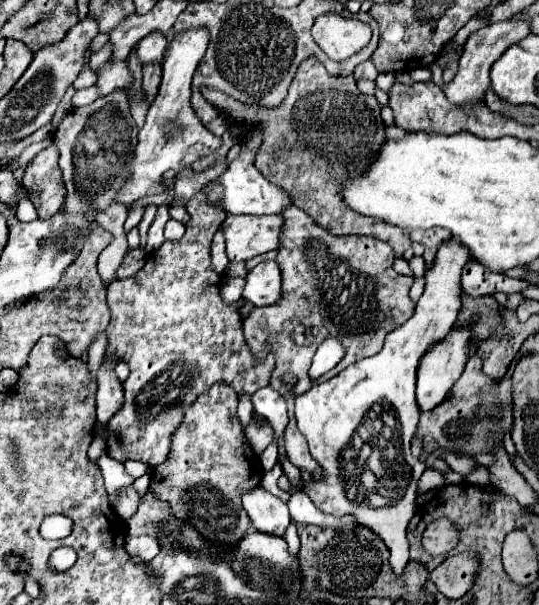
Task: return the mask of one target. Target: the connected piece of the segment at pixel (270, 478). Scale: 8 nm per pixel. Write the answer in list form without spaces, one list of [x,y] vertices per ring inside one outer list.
[[[276,464],[271,471],[264,473],[261,486],[281,500],[288,501],[291,494],[281,490],[277,485],[277,481],[282,473],[281,465]]]

